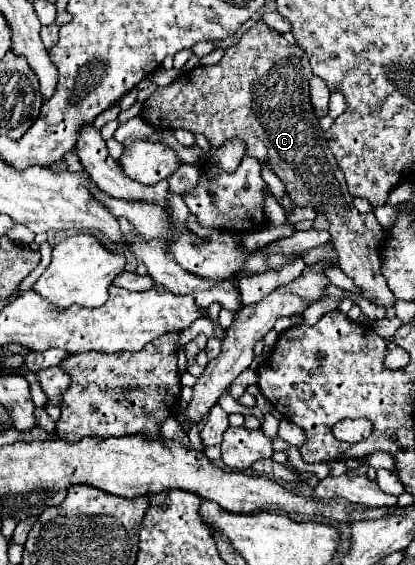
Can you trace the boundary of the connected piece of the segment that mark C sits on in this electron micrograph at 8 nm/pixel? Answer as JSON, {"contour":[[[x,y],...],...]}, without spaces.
{"contour":[[[258,21],[258,25],[254,25],[250,31],[242,35],[240,43],[226,49],[218,65],[198,65],[182,73],[172,85],[156,89],[144,101],[140,117],[154,129],[188,129],[192,133],[202,133],[212,147],[222,147],[226,139],[240,137],[248,147],[246,155],[252,155],[262,163],[270,161],[272,171],[280,177],[296,207],[312,207],[314,211],[324,213],[324,217],[330,223],[330,235],[334,235],[334,247],[338,253],[340,269],[348,277],[352,277],[354,283],[362,289],[362,297],[388,309],[394,305],[394,295],[380,273],[378,259],[378,247],[386,241],[386,235],[382,231],[382,225],[378,225],[374,213],[360,215],[352,207],[352,195],[346,189],[344,175],[336,165],[332,151],[326,147],[326,139],[322,139],[324,131],[318,127],[318,117],[310,107],[310,77],[312,69],[306,59],[306,53],[300,47],[290,45],[280,33],[270,31],[264,21]]]}

